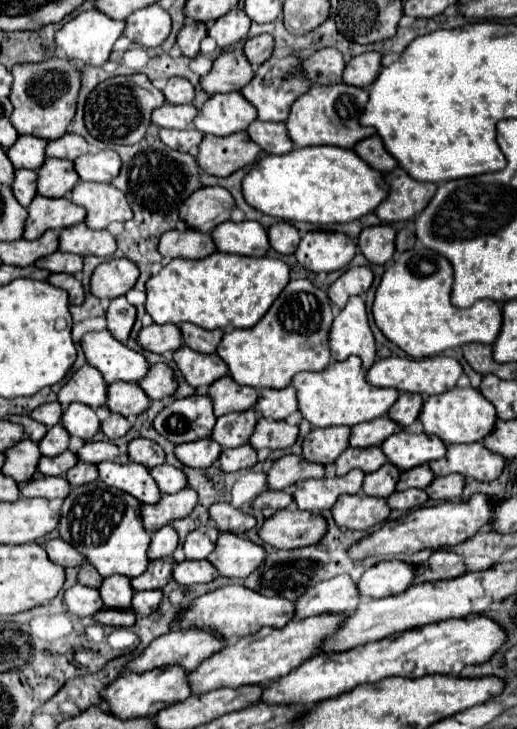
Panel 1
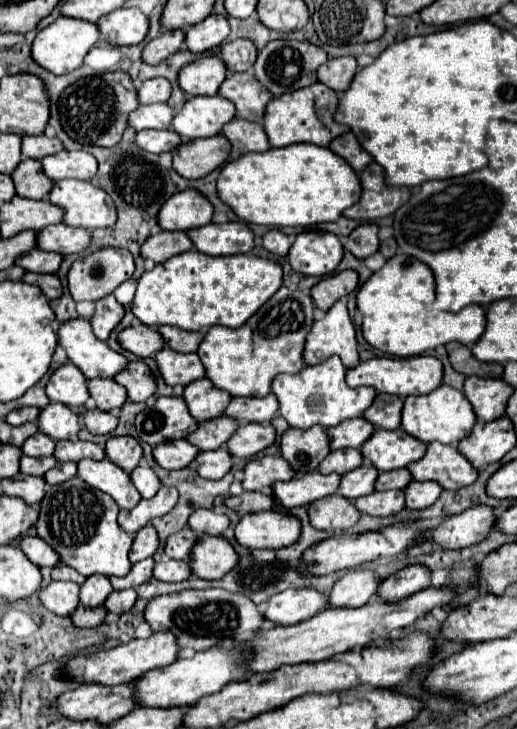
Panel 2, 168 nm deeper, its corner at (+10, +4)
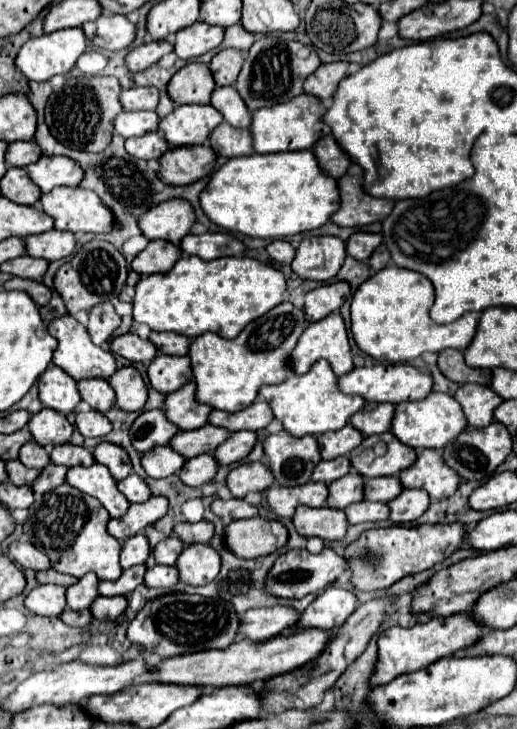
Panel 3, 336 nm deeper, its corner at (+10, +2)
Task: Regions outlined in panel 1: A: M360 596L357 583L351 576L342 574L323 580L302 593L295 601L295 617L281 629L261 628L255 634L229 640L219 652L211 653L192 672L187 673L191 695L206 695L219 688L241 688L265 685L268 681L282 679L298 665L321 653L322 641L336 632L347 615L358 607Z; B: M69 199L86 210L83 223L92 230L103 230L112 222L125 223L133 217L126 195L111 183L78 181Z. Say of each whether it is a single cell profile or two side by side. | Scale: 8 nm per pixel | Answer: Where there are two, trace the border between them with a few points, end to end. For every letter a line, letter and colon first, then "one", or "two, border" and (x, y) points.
A: two, border (346, 615), (321, 614), (305, 618), (294, 617)
B: one

